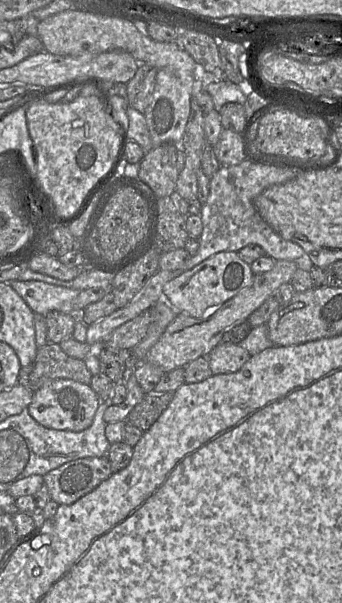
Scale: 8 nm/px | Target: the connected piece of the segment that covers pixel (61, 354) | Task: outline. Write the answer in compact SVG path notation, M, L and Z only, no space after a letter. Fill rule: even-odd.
M48 342L37 348L36 356L29 365L21 367L18 384L35 392L54 379L71 379L90 385L92 376L84 360L70 357L59 344Z

